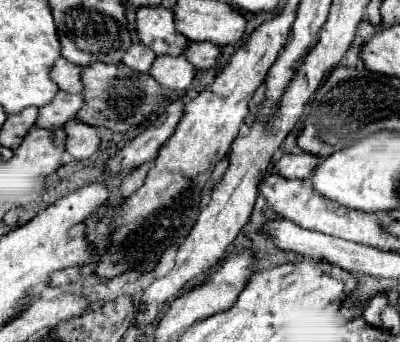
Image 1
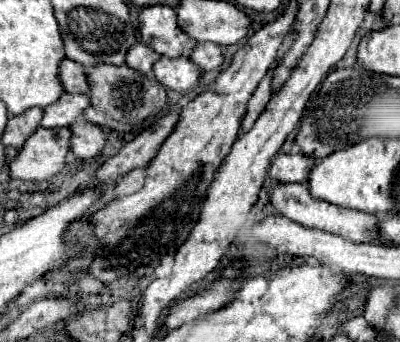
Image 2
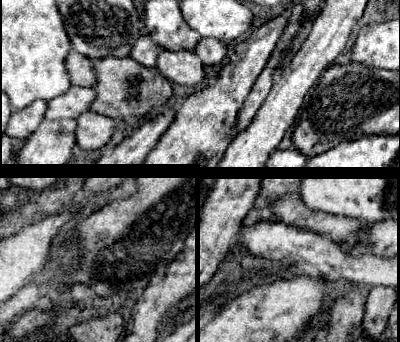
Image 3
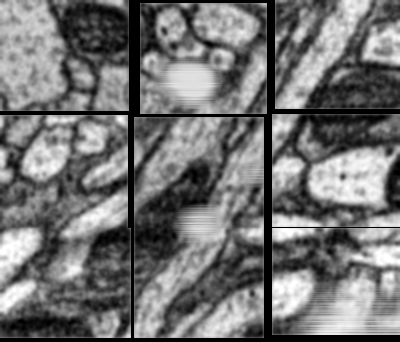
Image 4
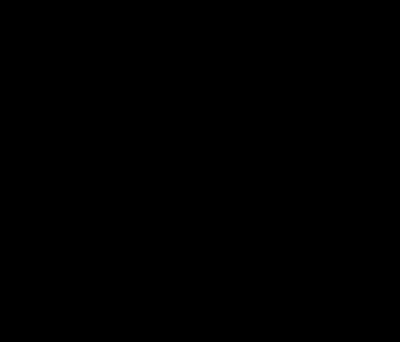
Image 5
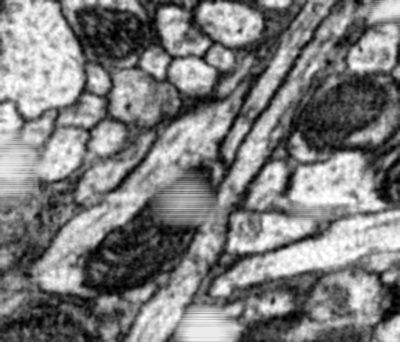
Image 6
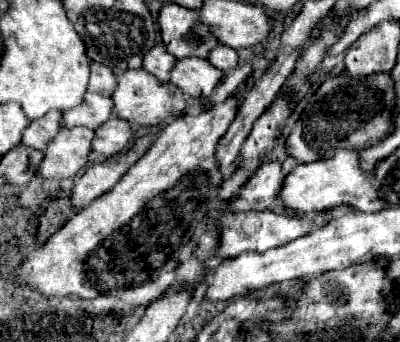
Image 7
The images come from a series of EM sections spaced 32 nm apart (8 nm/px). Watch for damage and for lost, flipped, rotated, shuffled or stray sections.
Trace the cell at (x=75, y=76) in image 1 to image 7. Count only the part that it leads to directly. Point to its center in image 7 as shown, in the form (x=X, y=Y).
(x=101, y=80)

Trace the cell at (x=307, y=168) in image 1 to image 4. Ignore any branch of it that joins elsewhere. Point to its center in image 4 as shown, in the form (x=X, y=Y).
(x=288, y=173)

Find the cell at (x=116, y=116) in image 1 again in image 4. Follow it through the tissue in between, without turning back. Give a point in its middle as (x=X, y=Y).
(x=124, y=94)

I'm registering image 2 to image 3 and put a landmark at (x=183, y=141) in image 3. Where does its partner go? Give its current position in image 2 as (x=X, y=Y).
(x=182, y=149)

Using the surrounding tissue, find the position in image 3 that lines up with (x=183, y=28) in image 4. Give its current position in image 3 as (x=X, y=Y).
(x=178, y=17)

